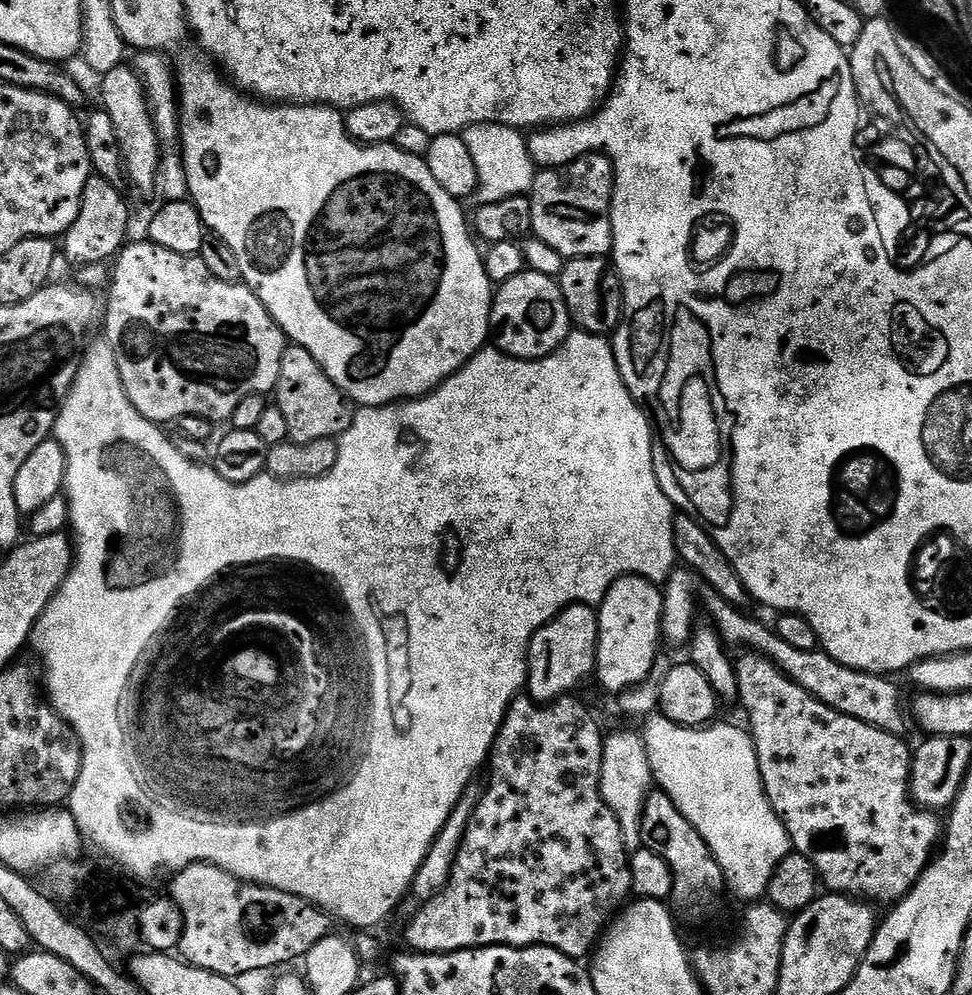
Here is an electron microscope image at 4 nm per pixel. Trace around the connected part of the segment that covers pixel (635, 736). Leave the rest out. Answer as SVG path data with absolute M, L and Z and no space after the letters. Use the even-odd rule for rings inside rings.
M608 732L602 750L602 770L600 771L600 793L606 806L618 818L624 844L630 850L641 847L640 819L648 793L653 791L654 777L643 735L636 732Z

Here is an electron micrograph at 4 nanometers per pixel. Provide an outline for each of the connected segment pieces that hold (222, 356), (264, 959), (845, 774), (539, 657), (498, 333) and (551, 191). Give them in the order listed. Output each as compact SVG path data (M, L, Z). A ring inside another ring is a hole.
M141 238L137 244L125 243L124 247L116 253L110 264L110 279L107 281L107 288L108 304L106 300L102 308L104 336L108 339L108 348L112 351L113 362L116 363L115 375L119 376L129 405L136 411L137 416L145 416L147 420L161 426L168 426L171 420L172 423L179 422L187 416L197 416L213 422L219 422L219 420L228 422L232 419L234 406L238 406L242 398L275 393L278 370L286 347L286 337L283 330L277 326L276 319L268 313L266 306L249 290L247 284L220 280L214 274L210 274L206 262L202 262L199 255L174 254L174 250L166 250L166 246L158 246L147 238Z
M191 864L179 869L173 876L176 877L173 878L167 895L179 910L184 923L178 952L185 964L193 964L195 968L241 978L247 972L276 968L279 964L290 963L291 960L303 961L307 952L333 931L333 917L308 900L286 894L282 890L263 888L260 884L240 880L213 864Z
M748 650L741 656L744 657L741 660L737 659L735 661L738 690L740 691L738 704L744 707L744 712L748 715L746 728L756 747L758 766L760 767L762 782L764 783L764 793L772 809L784 821L786 830L792 839L793 849L801 852L806 858L810 858L819 883L823 887L825 884L828 887L825 889L829 893L843 894L853 898L859 898L865 902L875 902L877 905L888 904L887 906L895 905L897 902L903 900L908 895L908 891L915 886L916 879L928 867L934 855L934 849L942 840L941 817L939 820L936 817L939 815L935 811L920 807L912 799L908 779L912 776L912 757L914 752L911 747L908 749L907 739L890 734L881 728L870 726L866 722L858 722L858 718L850 718L830 706L826 706L818 698L814 698L809 692L802 690L802 686L798 686L792 679L786 676L784 671L773 660L766 659L760 653Z
M571 604L566 606L548 624L544 624L532 635L528 643L528 682L526 692L531 699L545 705L551 705L553 700L560 700L563 696L573 695L576 687L587 676L591 677L596 670L596 643L600 622L598 612L591 604Z
M531 270L518 273L517 276L510 278L506 283L495 289L492 298L492 313L488 322L490 336L495 347L506 353L506 355L516 356L520 360L541 360L543 356L550 355L555 348L560 347L570 331L568 311L560 293L559 283L551 276L538 274Z
M589 154L560 168L536 173L530 199L531 235L554 246L565 258L607 257L612 251L612 163L603 154Z

